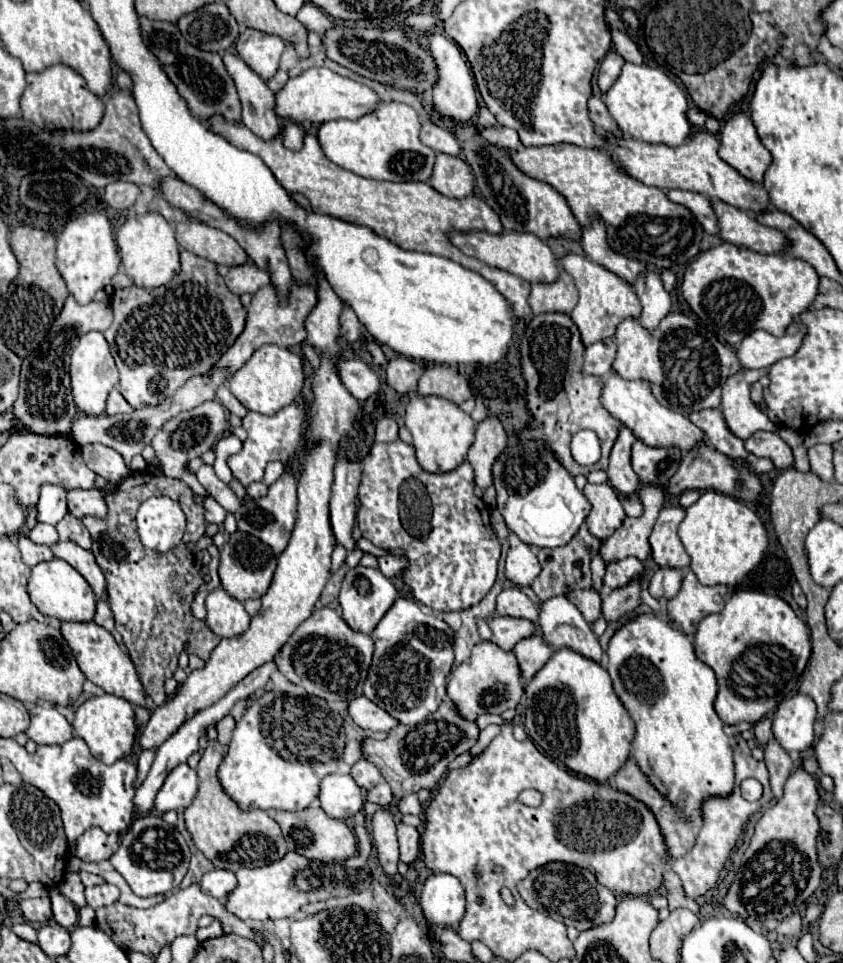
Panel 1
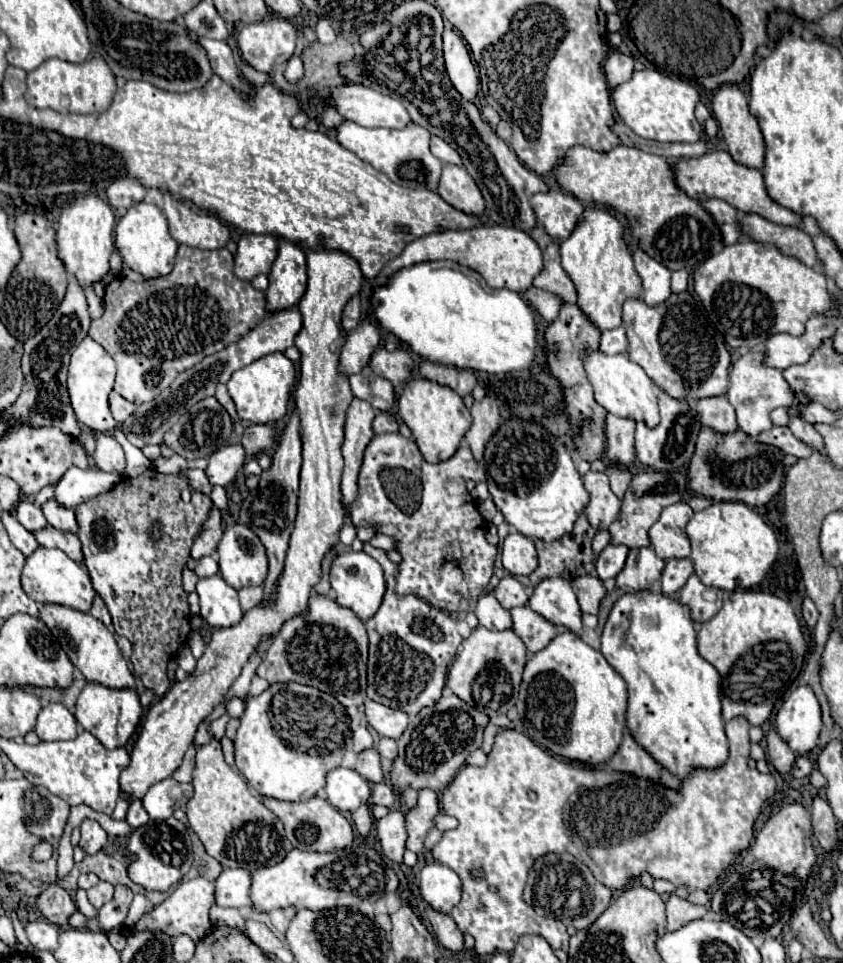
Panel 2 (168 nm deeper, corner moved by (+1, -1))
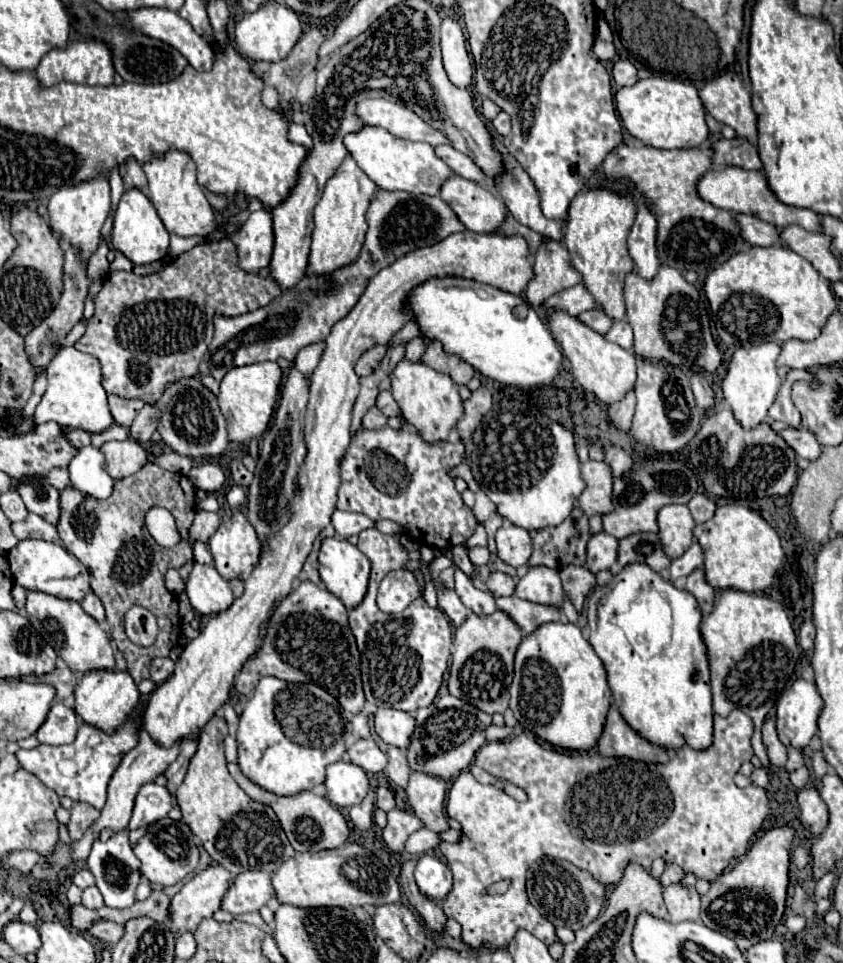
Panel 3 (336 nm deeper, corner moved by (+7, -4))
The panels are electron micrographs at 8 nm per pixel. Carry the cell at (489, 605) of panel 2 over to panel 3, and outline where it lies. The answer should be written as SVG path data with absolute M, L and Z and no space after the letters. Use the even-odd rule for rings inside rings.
M461 570L455 572L455 592L457 592L457 596L461 598L461 602L463 602L471 612L489 614L489 612L495 612L495 610L497 610L495 598L493 598L491 594L487 594L487 592L477 590Z

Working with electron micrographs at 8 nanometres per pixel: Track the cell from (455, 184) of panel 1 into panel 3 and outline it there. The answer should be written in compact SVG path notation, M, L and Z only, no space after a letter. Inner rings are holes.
M457 174L443 184L439 196L471 232L497 232L507 218L507 208L495 192Z

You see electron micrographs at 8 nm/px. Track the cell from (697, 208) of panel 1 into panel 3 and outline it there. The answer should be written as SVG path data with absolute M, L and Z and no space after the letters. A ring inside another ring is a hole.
M737 214L737 224L741 224L741 234L745 236L747 244L755 244L755 246L773 246L773 244L783 244L781 242L781 230L777 230L777 226L763 222L755 216L747 216L747 214Z

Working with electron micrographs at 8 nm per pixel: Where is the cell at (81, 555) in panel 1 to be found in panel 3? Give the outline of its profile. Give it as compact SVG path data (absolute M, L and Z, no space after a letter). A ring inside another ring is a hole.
M29 514L25 520L21 522L13 522L11 524L11 530L13 534L19 538L19 540L27 540L27 538L43 538L43 540L49 540L49 542L59 542L59 536L57 536L57 530L53 524L45 522L41 516L37 514Z

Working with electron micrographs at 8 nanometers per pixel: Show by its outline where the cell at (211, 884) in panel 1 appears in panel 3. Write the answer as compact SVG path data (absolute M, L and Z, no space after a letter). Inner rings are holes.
M247 870L233 878L233 888L229 888L221 910L237 916L245 912L257 912L275 896L271 884L271 872Z

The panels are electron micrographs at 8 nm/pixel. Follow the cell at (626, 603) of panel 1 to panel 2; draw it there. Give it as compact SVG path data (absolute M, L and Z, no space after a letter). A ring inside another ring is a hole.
M651 547L643 549L631 549L625 569L617 575L615 587L617 589L631 589L631 591L643 591L653 585L661 577L665 561L661 561Z

